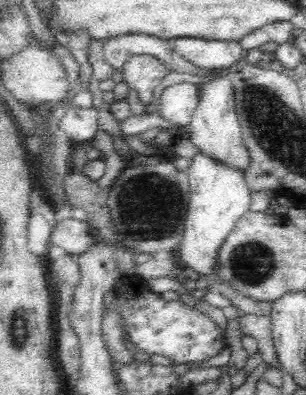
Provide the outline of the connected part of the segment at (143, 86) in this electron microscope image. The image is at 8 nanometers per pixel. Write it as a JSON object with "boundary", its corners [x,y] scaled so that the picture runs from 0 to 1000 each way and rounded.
{"boundary":[[[477,132],[418,142],[399,162],[405,203],[448,230],[454,251],[471,266],[500,258],[510,218],[552,185],[552,175],[523,147]]]}

